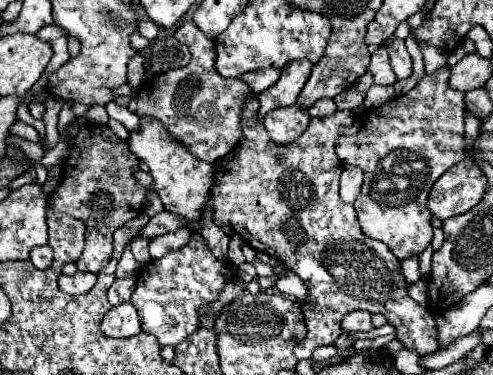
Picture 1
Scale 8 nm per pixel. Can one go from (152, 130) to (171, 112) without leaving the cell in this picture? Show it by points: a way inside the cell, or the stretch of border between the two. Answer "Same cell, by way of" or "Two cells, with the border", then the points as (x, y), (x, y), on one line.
Two cells, with the border (140, 117), (150, 116), (161, 121), (167, 132), (174, 136), (174, 139), (184, 143), (190, 149), (191, 154), (194, 154), (201, 160)

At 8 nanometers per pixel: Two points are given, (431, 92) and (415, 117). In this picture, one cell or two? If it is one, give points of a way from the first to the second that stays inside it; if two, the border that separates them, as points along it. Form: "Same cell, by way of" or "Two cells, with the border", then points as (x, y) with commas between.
Same cell, by way of (418, 111)

